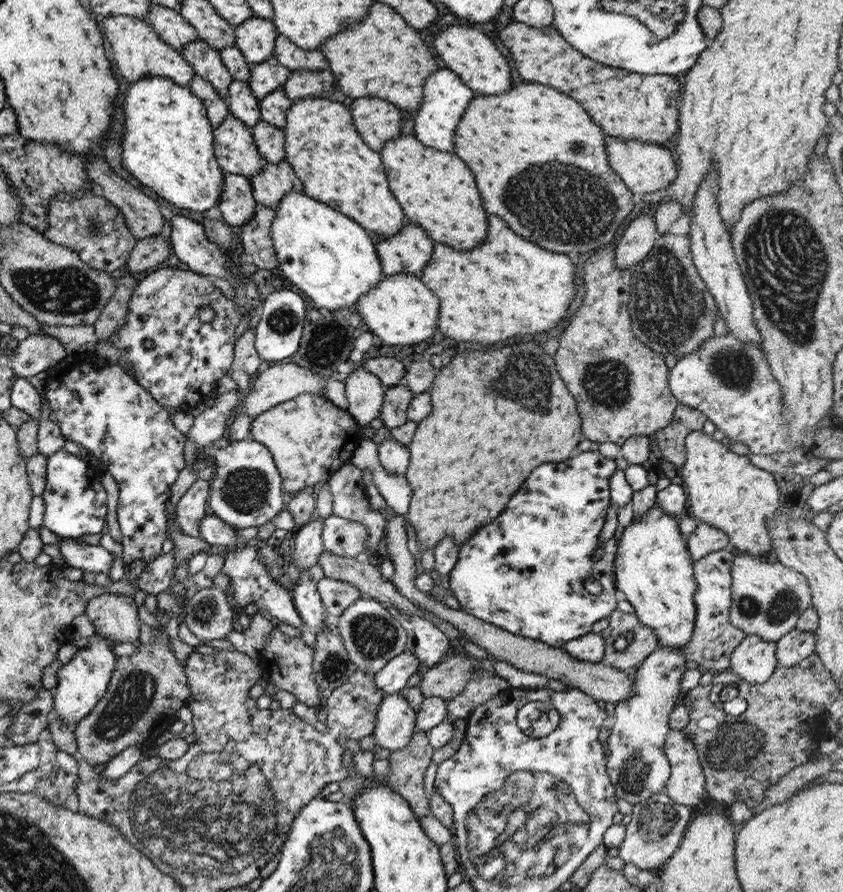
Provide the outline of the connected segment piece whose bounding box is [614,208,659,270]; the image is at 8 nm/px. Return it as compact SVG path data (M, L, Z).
M652 208L645 209L640 216L633 218L614 247L614 263L618 269L629 269L642 261L658 237Z

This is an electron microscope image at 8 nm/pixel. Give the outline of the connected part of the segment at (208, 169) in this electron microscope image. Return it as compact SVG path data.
M162 76L133 82L123 98L121 130L121 164L133 178L180 209L203 214L219 204L225 172L217 164L213 152L213 127L209 124L203 104L187 87L177 86Z

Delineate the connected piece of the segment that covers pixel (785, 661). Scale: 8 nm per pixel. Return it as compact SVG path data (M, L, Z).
M793 629L775 641L775 644L777 666L787 668L801 662L814 652L815 639L814 634Z

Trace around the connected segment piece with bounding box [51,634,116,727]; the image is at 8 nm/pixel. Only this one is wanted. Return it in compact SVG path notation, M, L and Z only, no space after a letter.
M101 635L95 636L95 642L89 643L84 649L76 651L67 663L56 672L57 685L53 688L53 704L57 717L61 717L69 726L75 725L103 697L110 674L115 666L115 654L111 651L111 642Z

